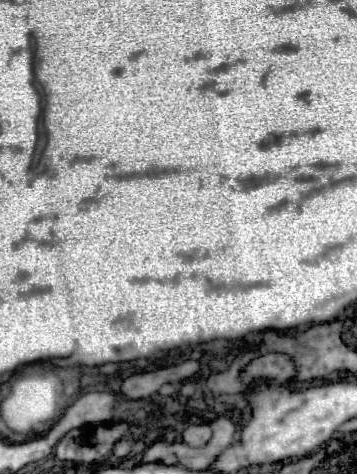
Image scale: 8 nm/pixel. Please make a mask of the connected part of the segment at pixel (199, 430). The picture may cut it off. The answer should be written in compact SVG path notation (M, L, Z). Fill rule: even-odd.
M202 422L202 424L190 424L184 430L184 442L192 444L192 446L206 444L210 440L210 436L212 436L212 432L210 432L210 426L206 422Z

